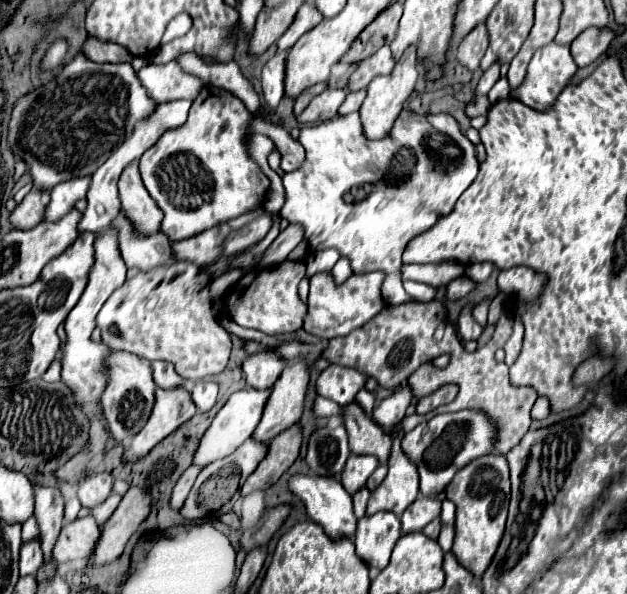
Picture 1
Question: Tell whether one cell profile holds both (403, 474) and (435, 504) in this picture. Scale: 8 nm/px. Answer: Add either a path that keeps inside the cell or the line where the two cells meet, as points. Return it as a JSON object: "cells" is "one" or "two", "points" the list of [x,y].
{"cells":"two","points":[[400,516],[409,505],[415,502],[415,499],[420,494]]}

